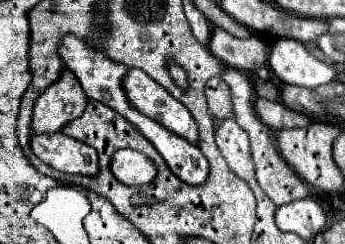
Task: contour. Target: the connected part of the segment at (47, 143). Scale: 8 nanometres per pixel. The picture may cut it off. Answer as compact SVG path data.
M64 133L34 135L30 139L30 147L40 161L56 171L86 177L94 177L100 171L98 153L90 145Z

